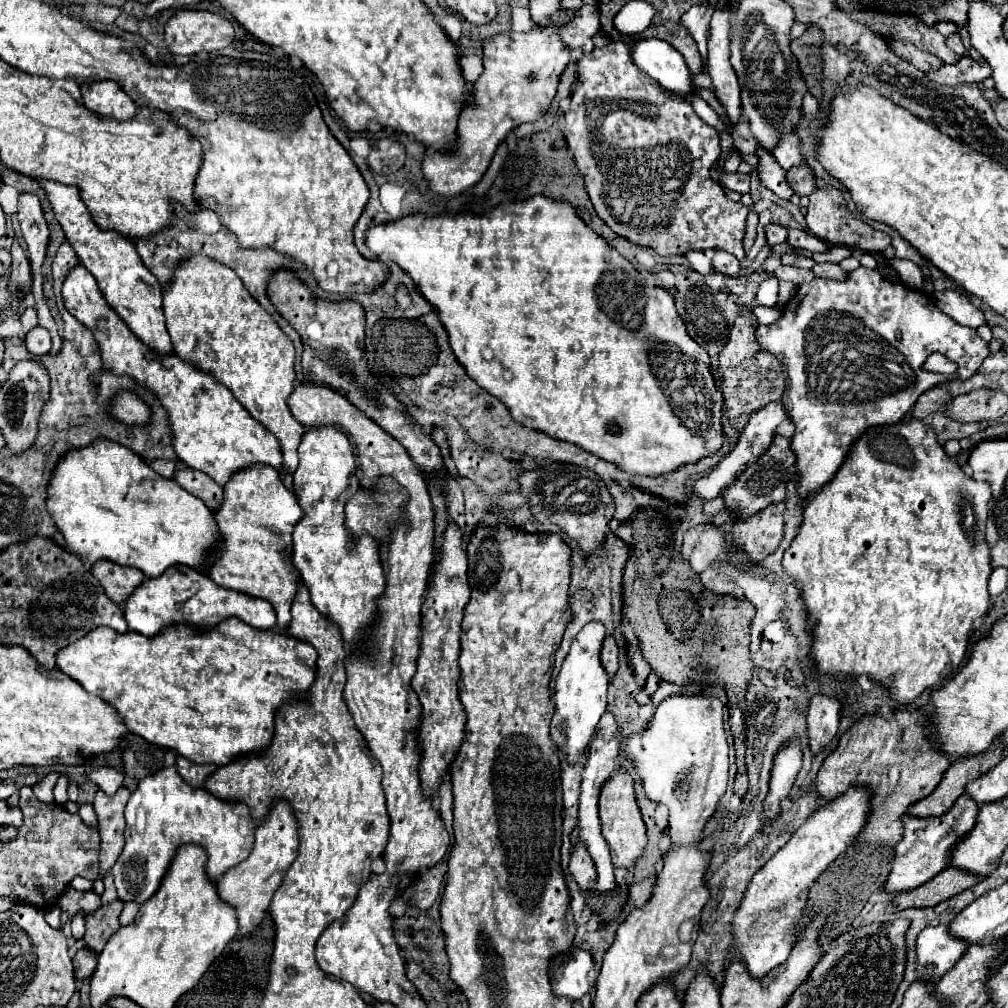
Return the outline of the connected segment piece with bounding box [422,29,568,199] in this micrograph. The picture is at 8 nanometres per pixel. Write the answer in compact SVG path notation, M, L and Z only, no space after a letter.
M536 29L528 33L502 33L484 41L484 71L474 83L470 105L458 121L458 147L454 153L424 155L422 175L432 195L452 199L476 185L486 173L500 141L520 123L540 119L554 93L560 73L568 65L564 43L554 29Z

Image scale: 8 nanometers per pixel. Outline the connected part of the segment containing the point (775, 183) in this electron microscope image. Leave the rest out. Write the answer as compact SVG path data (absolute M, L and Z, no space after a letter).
M758 147L758 159L760 159L760 165L758 165L760 179L764 181L764 185L776 195L794 195L794 191L790 189L790 183L786 181L786 171L776 163L772 153Z

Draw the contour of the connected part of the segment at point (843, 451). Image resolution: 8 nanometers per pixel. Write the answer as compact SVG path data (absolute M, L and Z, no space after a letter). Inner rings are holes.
M858 267L856 271L852 273L846 273L846 279L844 281L834 281L834 279L822 279L822 277L814 277L810 283L802 283L798 285L796 289L796 297L784 307L782 311L782 317L778 321L774 321L772 325L758 325L756 329L756 339L758 339L758 345L762 347L762 351L768 351L772 355L776 355L776 359L782 363L784 371L786 371L786 377L788 377L788 399L790 399L790 417L796 425L796 433L792 437L792 451L796 455L796 465L798 465L798 475L800 475L800 487L798 487L798 493L802 497L810 495L814 489L822 487L824 483L828 483L836 471L842 467L842 463L846 461L850 449L854 447L854 441L860 439L860 435L870 429L870 427L876 427L876 425L892 425L892 423L898 423L910 409L912 405L916 403L916 399L928 391L930 387L936 387L936 385L944 385L944 383L950 383L950 381L966 381L970 379L978 367L982 365L982 361L986 359L988 355L988 343L982 341L974 329L970 327L962 327L960 323L954 323L954 319L950 319L950 315L942 313L936 303L926 297L926 293L922 291L916 291L916 289L906 289L904 285L898 285L898 283L890 283L886 281L876 269L866 269L866 267ZM930 353L942 353L946 355L950 361L954 361L958 365L958 371L952 373L952 375L940 375L940 373L930 373L930 371L924 371L922 365L926 361L926 357Z

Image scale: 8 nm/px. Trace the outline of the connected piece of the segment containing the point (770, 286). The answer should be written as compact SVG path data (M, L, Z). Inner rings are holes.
M768 277L758 287L756 303L758 305L776 305L776 301L778 301L778 279L776 277Z

